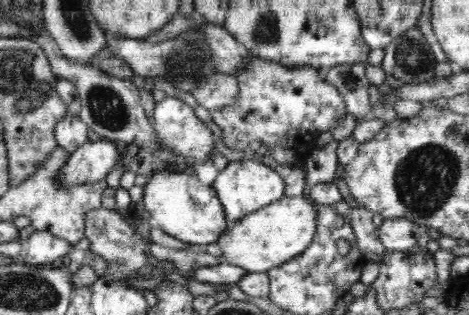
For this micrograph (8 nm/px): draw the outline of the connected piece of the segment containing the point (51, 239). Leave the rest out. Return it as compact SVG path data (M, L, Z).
M36 230L21 241L19 255L25 264L56 265L68 261L69 246L65 239Z

